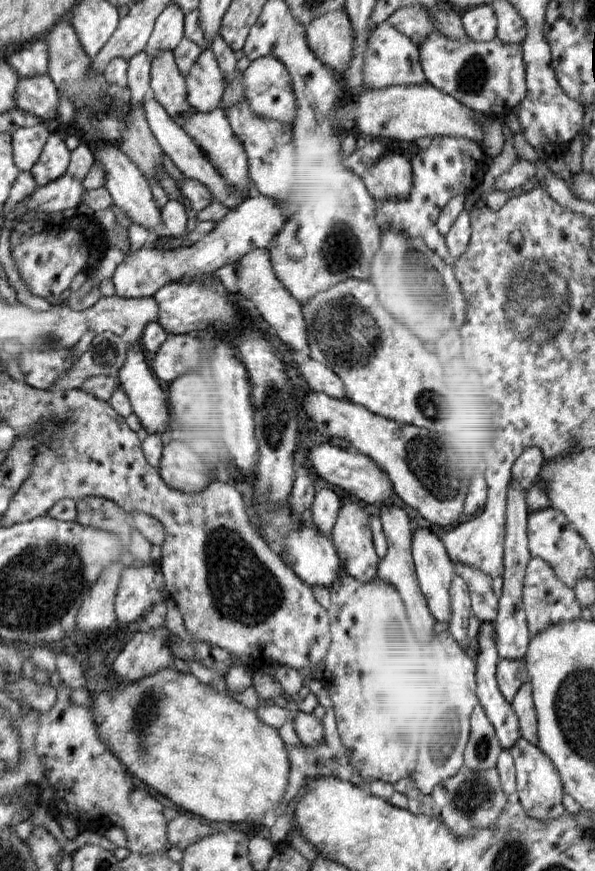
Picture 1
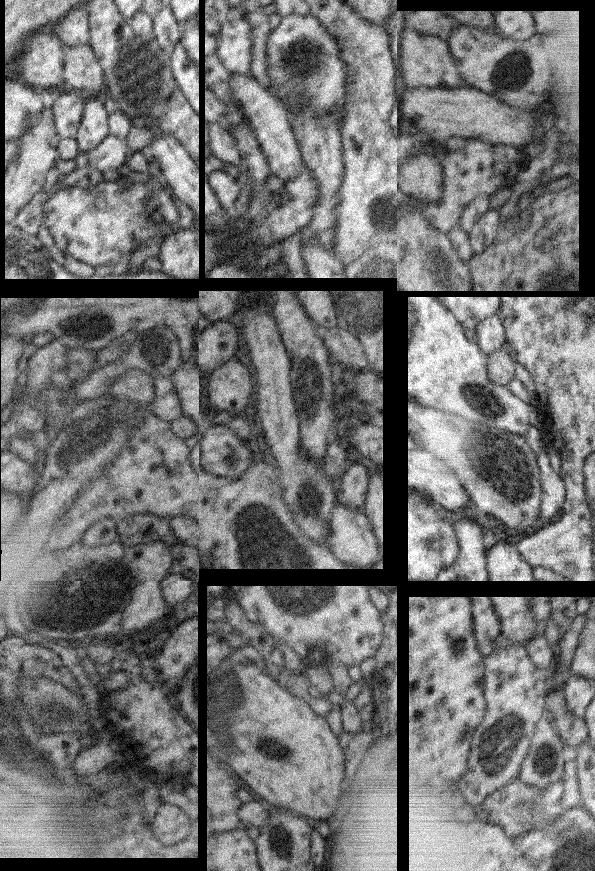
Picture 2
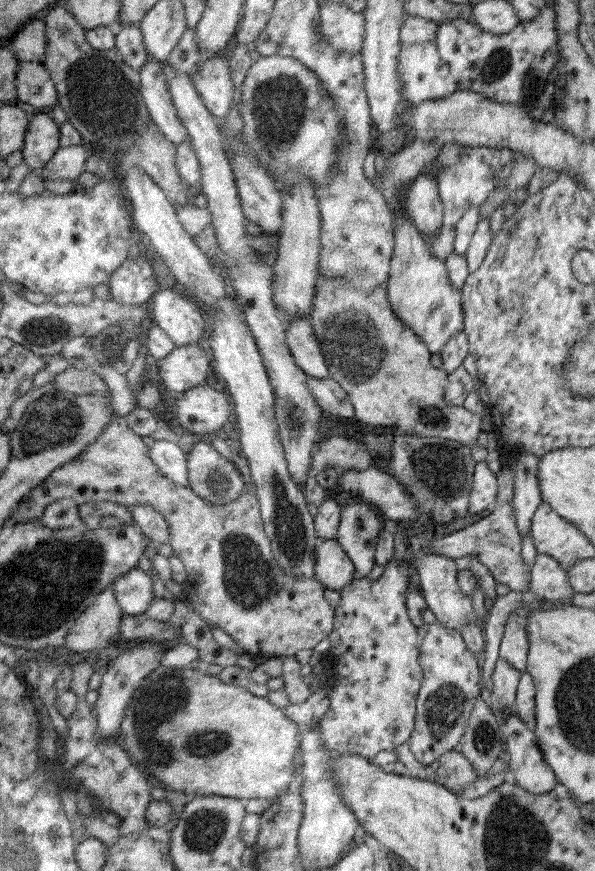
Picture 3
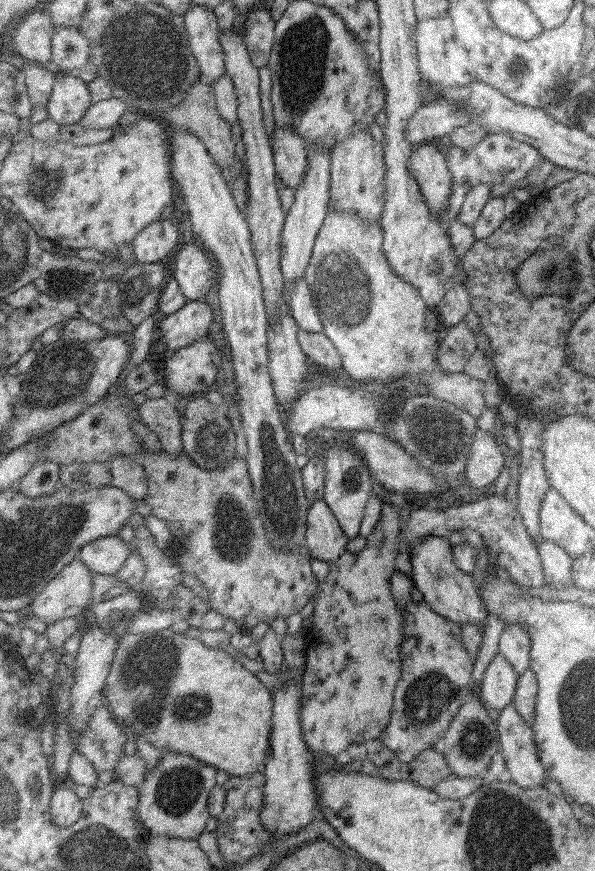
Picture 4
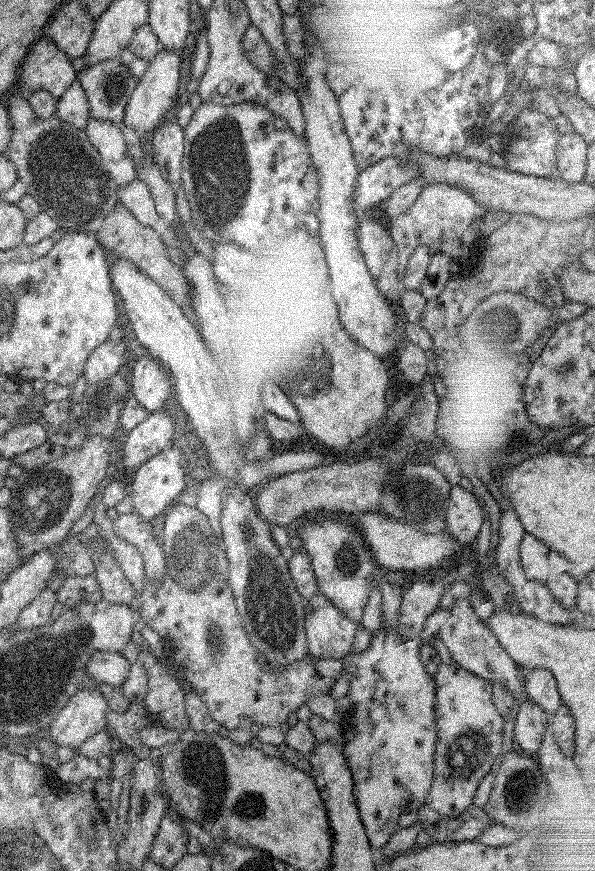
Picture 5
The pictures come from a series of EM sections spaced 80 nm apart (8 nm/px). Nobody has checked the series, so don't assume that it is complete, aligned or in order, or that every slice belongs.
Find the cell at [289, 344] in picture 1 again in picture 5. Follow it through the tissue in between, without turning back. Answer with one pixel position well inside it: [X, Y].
[273, 398]

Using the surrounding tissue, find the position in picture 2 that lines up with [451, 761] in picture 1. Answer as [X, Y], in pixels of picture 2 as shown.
[504, 772]

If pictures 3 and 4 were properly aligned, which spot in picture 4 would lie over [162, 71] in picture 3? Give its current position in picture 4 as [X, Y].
[207, 20]

